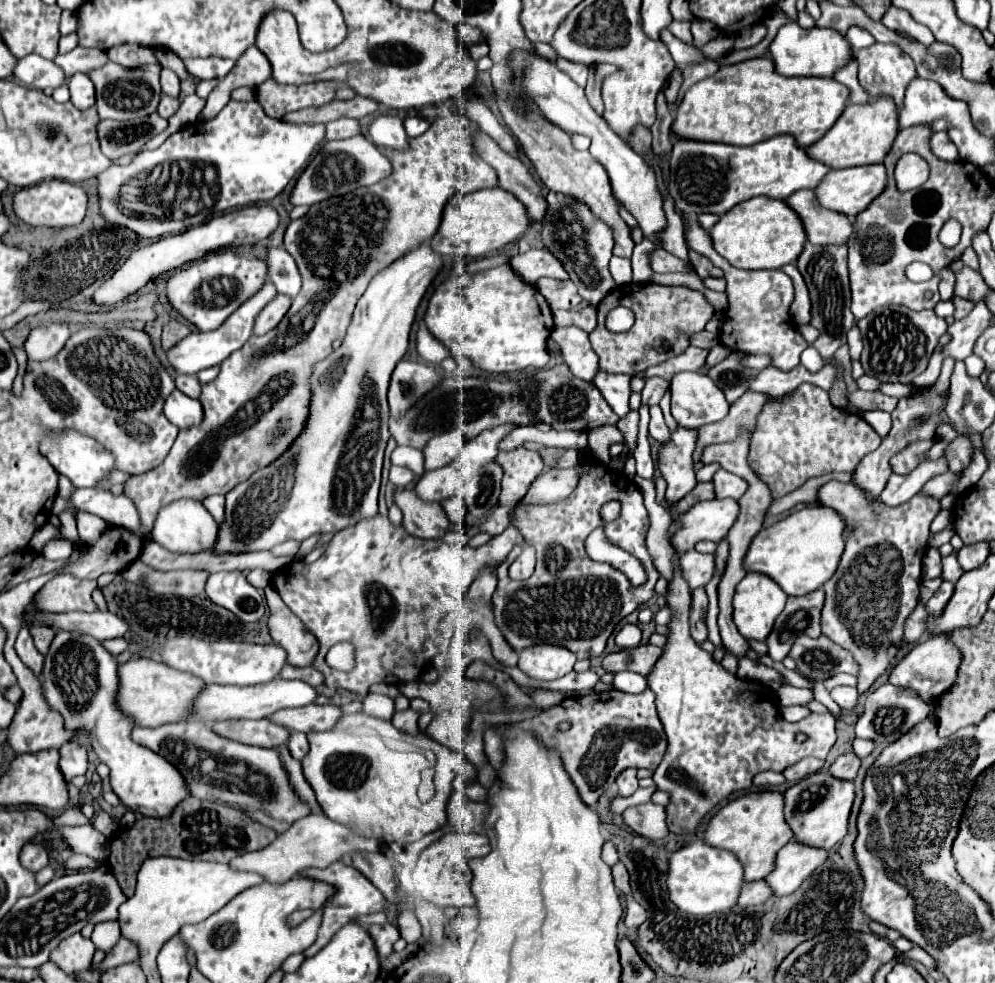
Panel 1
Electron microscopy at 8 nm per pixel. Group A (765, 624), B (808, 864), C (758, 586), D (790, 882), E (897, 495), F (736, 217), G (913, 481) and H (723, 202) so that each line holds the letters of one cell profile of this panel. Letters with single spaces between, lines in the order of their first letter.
A C
B D
E G
F
H

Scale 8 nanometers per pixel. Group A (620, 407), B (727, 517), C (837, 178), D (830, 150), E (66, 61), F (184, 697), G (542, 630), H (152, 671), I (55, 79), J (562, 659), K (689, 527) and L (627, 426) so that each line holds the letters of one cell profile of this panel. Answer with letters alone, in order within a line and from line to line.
A
B K
C
D
E
F H
G
I
J
L

